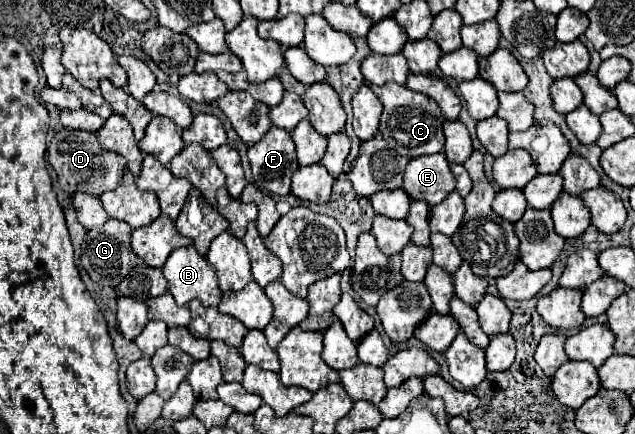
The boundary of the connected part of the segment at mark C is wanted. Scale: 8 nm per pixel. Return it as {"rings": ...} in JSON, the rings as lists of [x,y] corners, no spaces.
{"rings":[[[386,83],[382,87],[370,85],[370,89],[378,95],[378,99],[384,105],[384,113],[380,119],[380,133],[390,149],[396,149],[404,157],[434,155],[444,151],[444,133],[442,133],[444,117],[434,99],[428,99],[426,95],[416,93],[406,85],[398,83]]]}

